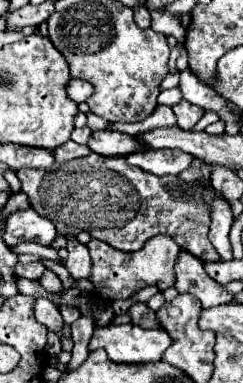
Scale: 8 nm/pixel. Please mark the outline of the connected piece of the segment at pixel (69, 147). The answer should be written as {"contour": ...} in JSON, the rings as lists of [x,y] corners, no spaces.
{"contour":[[[68,140],[68,142],[64,142],[62,146],[54,148],[54,160],[56,160],[56,162],[66,162],[66,160],[82,158],[82,156],[86,156],[86,154],[90,154],[90,152],[86,150],[86,146],[80,146],[80,144],[72,142],[72,140]]]}

